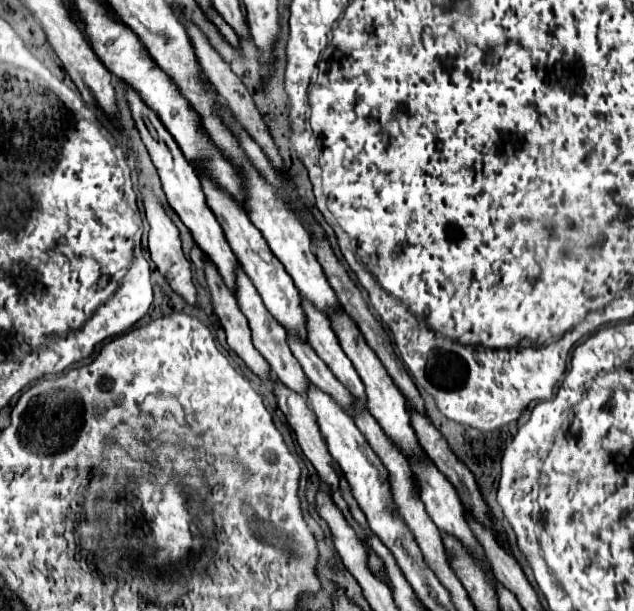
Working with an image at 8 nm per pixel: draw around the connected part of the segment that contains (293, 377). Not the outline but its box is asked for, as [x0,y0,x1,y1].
[235,267,309,395]

